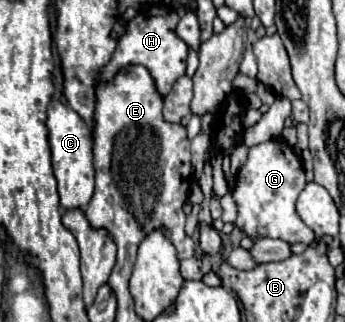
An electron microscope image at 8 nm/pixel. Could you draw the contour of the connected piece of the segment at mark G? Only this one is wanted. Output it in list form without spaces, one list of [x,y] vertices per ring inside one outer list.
[[[268,140],[248,148],[246,164],[236,174],[236,184],[232,190],[232,198],[238,206],[236,226],[250,238],[282,238],[288,242],[310,244],[316,236],[314,232],[300,220],[294,204],[298,194],[304,190],[304,168],[300,158],[294,154],[290,146],[282,140]]]

